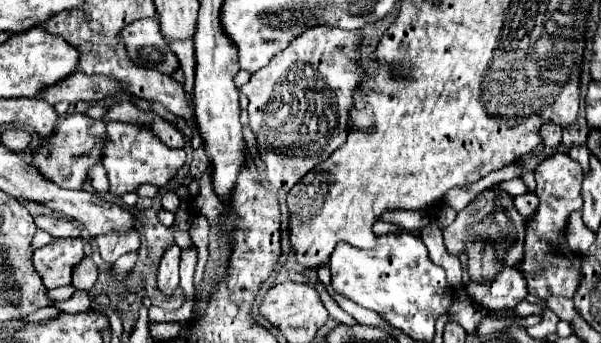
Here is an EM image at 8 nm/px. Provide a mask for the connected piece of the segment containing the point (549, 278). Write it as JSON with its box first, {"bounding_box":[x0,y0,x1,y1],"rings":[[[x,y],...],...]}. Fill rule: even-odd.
{"bounding_box":[517,153,583,299],"rings":[[[555,153],[535,169],[535,181],[539,207],[535,215],[527,221],[525,253],[521,263],[517,263],[517,269],[525,275],[531,295],[537,295],[541,299],[549,295],[573,297],[581,283],[581,261],[579,255],[575,255],[565,241],[565,225],[571,211],[581,209],[583,205],[581,201],[583,171],[581,165],[573,161],[569,155]]]}

